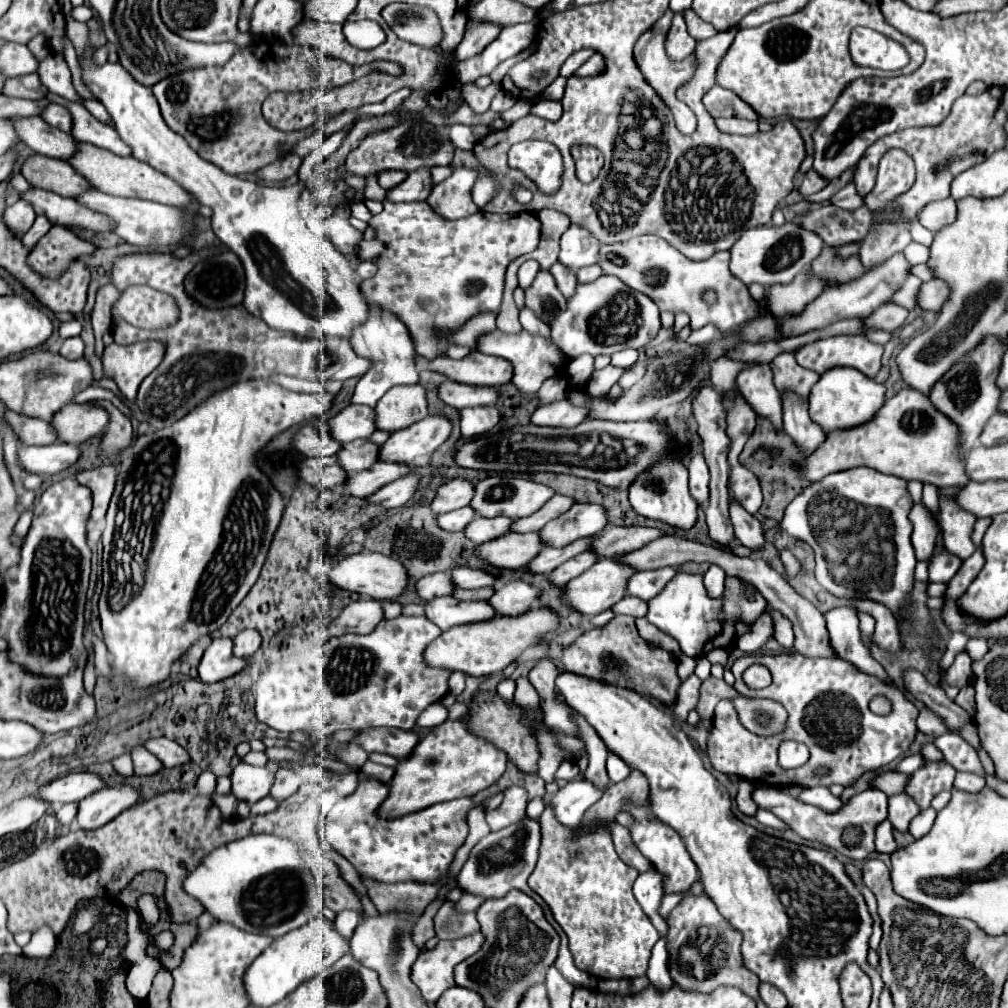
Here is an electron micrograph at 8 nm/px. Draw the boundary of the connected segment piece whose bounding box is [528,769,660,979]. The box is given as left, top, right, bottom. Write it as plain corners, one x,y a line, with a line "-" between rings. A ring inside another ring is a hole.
636,769
630,771
628,779
610,785
610,793
606,793
602,801
596,801
576,827
564,827
556,819
554,809
546,805
540,817
540,859
528,879
528,885
550,905
554,919
568,935
570,953
576,967
598,979
634,979
646,975
652,947
660,939
656,927
654,933
636,933
636,909
632,907
636,907
638,901
632,897
632,885
638,877
638,871
618,859
608,829
616,821
616,815
622,811
622,807
628,803
638,807
650,805
650,785
646,783
646,777
-
582,829
588,831
582,833
-
606,911
632,911
634,925
622,925
622,933
612,935
610,941
610,931
606,931
606,923
602,921

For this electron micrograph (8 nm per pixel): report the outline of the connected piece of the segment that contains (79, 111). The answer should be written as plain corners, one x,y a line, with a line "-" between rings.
48,93
48,97
54,97
54,103
66,105
70,109
70,113
74,113
74,133
72,135
78,137
78,141
108,149
116,155
130,155
132,153
130,145
126,145
122,141
122,137
118,135
118,131
114,127
104,125
98,119
94,119
82,105
70,103
70,101
54,95
54,93

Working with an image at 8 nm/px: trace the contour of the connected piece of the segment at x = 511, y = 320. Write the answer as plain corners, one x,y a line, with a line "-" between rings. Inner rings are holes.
526,255
518,257
516,261
510,263
508,267
508,273
506,273
506,289
504,289
504,301
502,301
502,307
500,307
500,313
498,313
498,329
504,331
504,333
520,333
522,331
522,325
518,321
518,307
512,303
512,293
516,289
516,271
518,267
522,265
522,261
526,261

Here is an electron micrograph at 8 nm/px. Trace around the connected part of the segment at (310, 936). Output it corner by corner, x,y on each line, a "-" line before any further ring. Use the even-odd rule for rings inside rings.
324,915
278,937
254,963
244,971
244,991
252,1007
270,1007
280,1003
288,993
292,993
300,983
316,977
334,965
344,953
348,953
348,941
334,931
334,923

